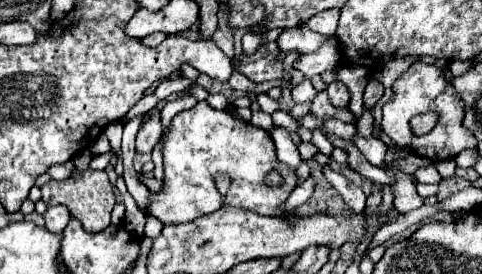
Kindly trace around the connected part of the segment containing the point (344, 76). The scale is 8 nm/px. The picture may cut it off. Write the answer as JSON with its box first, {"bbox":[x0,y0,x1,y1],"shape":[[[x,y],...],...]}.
{"bbox":[322,66,370,120],"shape":[[[340,66],[338,70],[330,70],[330,72],[322,74],[324,82],[336,80],[336,78],[340,82],[344,82],[346,88],[350,90],[350,94],[352,94],[352,110],[350,112],[356,116],[356,120],[360,120],[362,112],[364,112],[362,94],[364,94],[364,88],[366,88],[368,78],[370,78],[368,68],[364,68],[364,66]]]}

